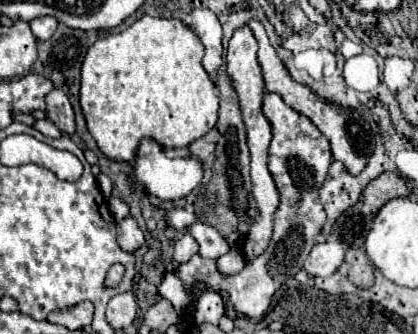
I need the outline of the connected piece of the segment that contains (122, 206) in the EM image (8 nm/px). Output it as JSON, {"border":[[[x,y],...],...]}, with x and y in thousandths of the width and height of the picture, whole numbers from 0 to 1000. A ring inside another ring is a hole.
{"border":[[[261,593],[261,629],[266,629],[266,641],[270,641],[270,653],[280,665],[294,659],[309,641],[309,617],[294,599],[285,599],[285,593]]]}

